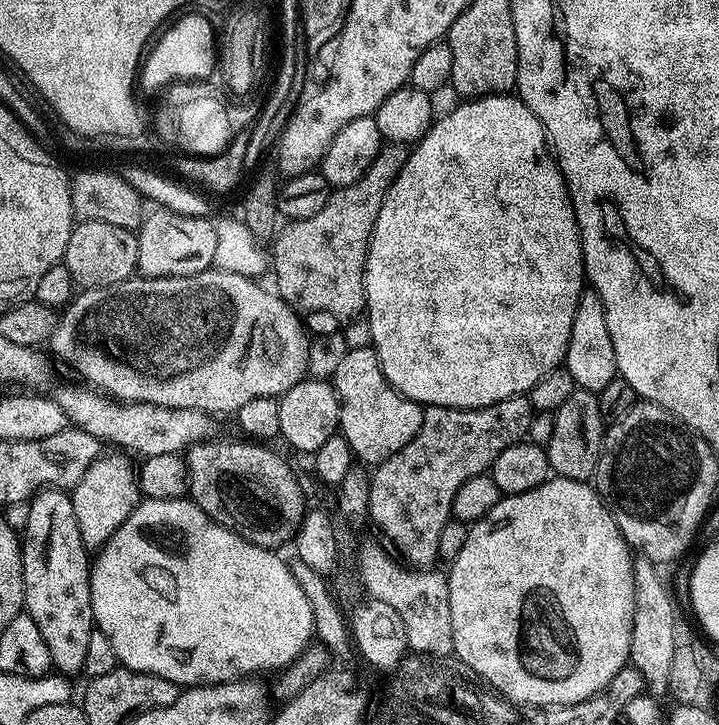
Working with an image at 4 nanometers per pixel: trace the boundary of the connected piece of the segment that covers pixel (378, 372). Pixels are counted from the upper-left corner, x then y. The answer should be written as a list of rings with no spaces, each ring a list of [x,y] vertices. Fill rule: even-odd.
[[[349,347],[342,362],[338,362],[338,370],[334,370],[330,383],[335,388],[340,403],[339,435],[346,438],[357,461],[368,466],[380,464],[386,458],[398,454],[398,450],[402,450],[402,446],[406,446],[406,442],[410,442],[410,438],[418,434],[424,408],[403,396],[389,382],[378,362],[375,348]]]

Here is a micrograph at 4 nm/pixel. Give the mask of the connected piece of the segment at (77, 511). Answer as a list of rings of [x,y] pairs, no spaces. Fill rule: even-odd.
[[[116,455],[120,456],[97,456],[70,492],[74,502],[74,518],[78,518],[78,534],[82,534],[82,542],[89,550],[99,550],[114,534],[114,530],[126,522],[142,499],[137,465],[132,465],[127,455]]]

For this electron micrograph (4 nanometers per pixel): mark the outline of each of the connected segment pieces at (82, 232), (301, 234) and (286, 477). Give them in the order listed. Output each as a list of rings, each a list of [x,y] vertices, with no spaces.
[[[82,220],[73,227],[70,242],[66,242],[62,261],[81,289],[105,288],[120,284],[124,280],[131,280],[137,271],[137,262],[137,233],[131,228],[114,226],[110,222],[97,220]]]
[[[404,146],[381,147],[367,174],[350,186],[335,189],[329,195],[328,204],[322,206],[322,210],[318,210],[314,218],[293,220],[277,231],[272,246],[274,248],[270,250],[270,268],[276,277],[276,292],[286,303],[301,313],[325,312],[326,315],[337,316],[340,320],[348,320],[365,311],[364,267],[374,222],[378,222],[378,210],[382,210],[382,202],[390,186],[398,178],[402,166],[406,166],[408,153],[409,149]]]
[[[224,440],[221,444],[217,442],[205,442],[202,444],[193,444],[191,448],[187,449],[186,459],[188,462],[188,490],[192,503],[197,504],[200,509],[207,514],[214,522],[218,522],[222,526],[226,526],[230,531],[236,532],[242,538],[246,538],[250,542],[254,542],[263,548],[270,548],[273,550],[283,549],[283,544],[293,539],[296,531],[300,528],[300,523],[304,520],[306,505],[304,505],[304,492],[300,489],[300,484],[296,481],[296,476],[292,473],[292,468],[279,456],[276,452],[271,452],[268,448],[263,448],[263,443],[252,442],[256,444],[235,444],[232,440]]]

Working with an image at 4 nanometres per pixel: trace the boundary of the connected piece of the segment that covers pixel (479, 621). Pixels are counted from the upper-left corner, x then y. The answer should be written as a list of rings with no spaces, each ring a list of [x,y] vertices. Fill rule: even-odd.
[[[549,478],[542,486],[526,490],[526,494],[504,496],[484,517],[471,525],[466,543],[458,558],[447,569],[450,594],[450,626],[452,627],[452,651],[455,659],[469,673],[475,674],[489,689],[495,690],[505,700],[521,706],[551,706],[553,704],[577,704],[603,690],[629,663],[631,654],[632,623],[635,612],[634,552],[624,541],[620,527],[614,522],[610,510],[600,499],[591,483],[582,480]]]

